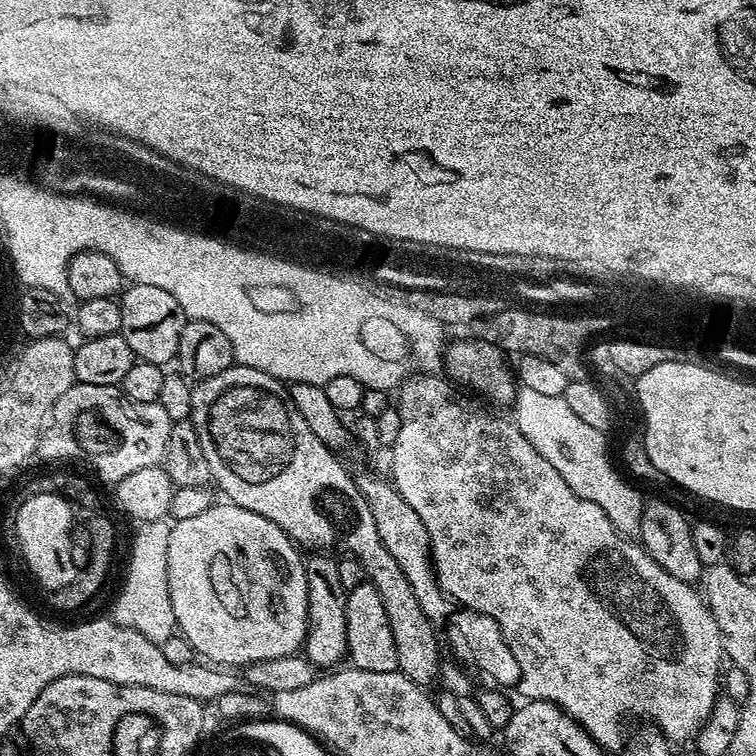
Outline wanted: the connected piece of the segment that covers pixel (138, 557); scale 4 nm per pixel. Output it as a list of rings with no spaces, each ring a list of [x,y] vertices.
[[[155,520],[139,523],[135,528],[137,530],[132,538],[126,576],[110,614],[116,624],[136,629],[144,637],[160,645],[176,630],[166,562],[171,525],[164,520]]]

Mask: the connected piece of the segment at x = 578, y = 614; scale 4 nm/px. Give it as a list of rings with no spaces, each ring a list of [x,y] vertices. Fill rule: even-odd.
[[[440,374],[409,376],[398,389],[402,426],[398,429],[398,438],[390,446],[390,479],[396,485],[398,494],[402,494],[418,518],[422,518],[422,526],[426,526],[428,546],[432,550],[432,567],[436,570],[441,593],[449,597],[452,595],[461,609],[481,612],[494,618],[521,667],[518,692],[528,700],[548,700],[557,704],[570,719],[578,721],[588,731],[589,738],[601,748],[611,750],[625,743],[623,720],[628,715],[649,716],[652,719],[649,721],[670,742],[691,741],[708,721],[708,715],[716,705],[722,688],[722,669],[726,664],[724,639],[718,630],[718,622],[714,622],[714,614],[708,609],[708,601],[693,585],[678,582],[674,574],[666,574],[666,570],[662,570],[662,566],[650,558],[643,546],[616,529],[610,518],[606,518],[602,506],[594,506],[594,502],[578,498],[578,494],[566,486],[566,478],[562,478],[562,474],[558,474],[558,470],[554,470],[554,466],[550,466],[550,462],[546,462],[546,458],[542,458],[542,454],[530,446],[530,442],[517,430],[511,419],[503,420],[487,412],[482,405],[464,396],[456,396],[455,390]]]

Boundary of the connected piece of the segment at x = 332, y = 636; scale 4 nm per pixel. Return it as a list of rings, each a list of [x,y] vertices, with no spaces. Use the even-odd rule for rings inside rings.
[[[312,554],[305,559],[306,590],[308,591],[308,633],[304,639],[303,655],[320,670],[339,665],[348,655],[346,642],[346,589],[338,578],[338,566],[328,554]],[[337,663],[337,664],[336,664]],[[332,664],[332,665],[331,665]]]

